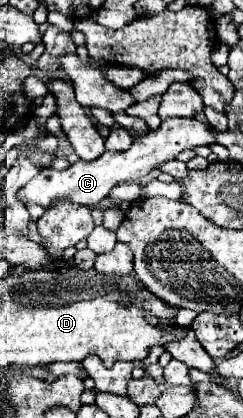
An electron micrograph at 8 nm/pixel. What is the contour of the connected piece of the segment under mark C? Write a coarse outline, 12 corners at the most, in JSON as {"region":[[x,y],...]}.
{"region":[[196,118],[164,120],[126,152],[38,172],[16,198],[96,206],[178,152],[216,142]]}

